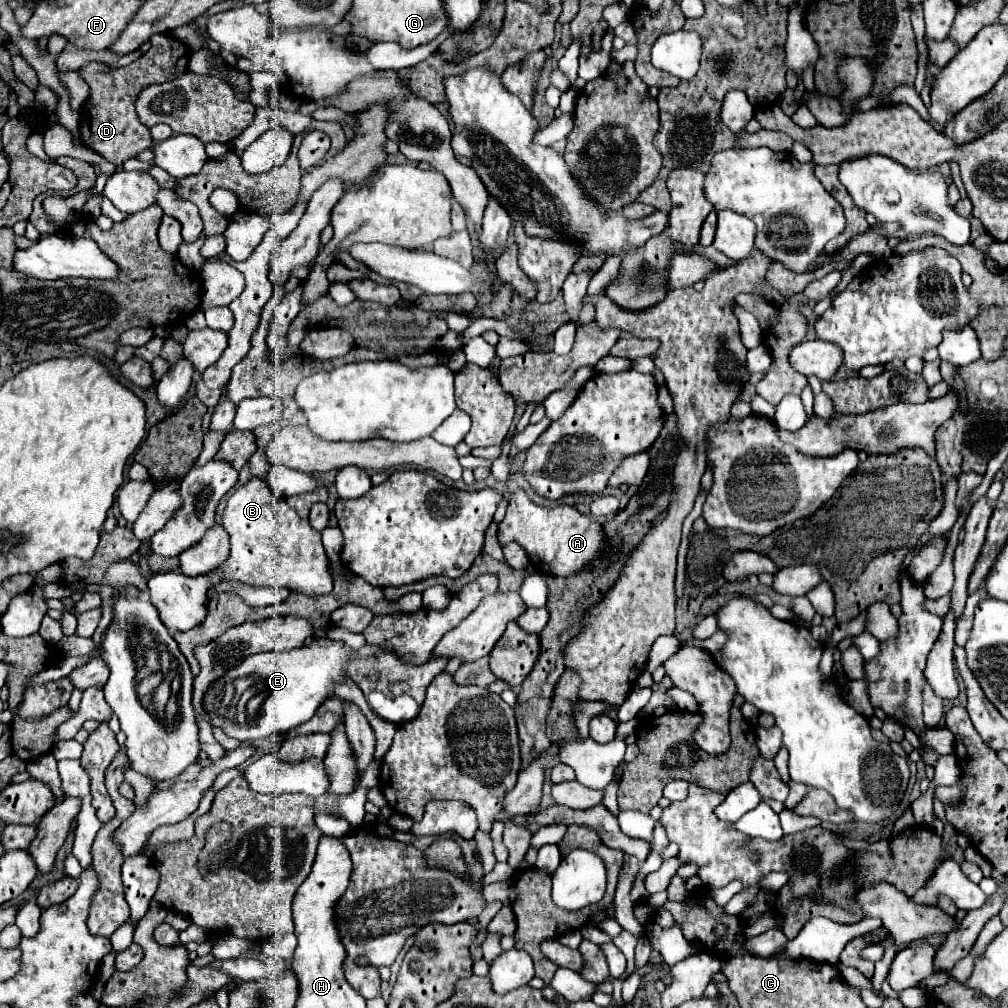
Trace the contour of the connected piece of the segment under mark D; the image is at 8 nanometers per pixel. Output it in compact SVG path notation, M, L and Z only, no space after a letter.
M169 33L153 35L151 37L151 49L133 61L129 67L121 69L101 69L97 63L87 63L81 67L83 79L91 87L89 99L83 103L83 109L79 111L79 129L81 129L81 141L85 147L99 153L103 159L111 161L113 165L121 167L127 159L135 157L139 151L151 147L151 133L145 125L139 123L135 115L135 101L143 87L149 87L153 83L171 81L177 75L185 73L189 61L189 49L179 43Z

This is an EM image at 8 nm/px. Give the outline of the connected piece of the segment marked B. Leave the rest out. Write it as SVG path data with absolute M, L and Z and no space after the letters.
M249 479L245 485L241 485L241 487L237 487L237 489L233 491L233 495L231 495L231 497L227 499L227 503L225 503L225 511L221 513L221 525L223 525L223 529L229 533L229 539L231 539L231 551L229 551L229 561L221 563L221 567L215 567L213 571L207 573L207 575L217 573L217 571L223 573L223 577L221 577L219 581L215 581L213 585L217 585L217 583L221 583L221 581L237 581L237 583L251 585L251 587L285 587L285 589L293 589L293 591L297 591L297 593L305 593L305 595L311 595L311 597L331 593L331 577L329 577L329 571L327 571L329 561L327 561L325 551L323 551L323 545L321 545L321 533L319 533L317 529L313 529L313 527L309 525L309 521L301 519L301 517L285 503L285 499L279 499L279 497L267 487L267 483L265 483L263 479Z

